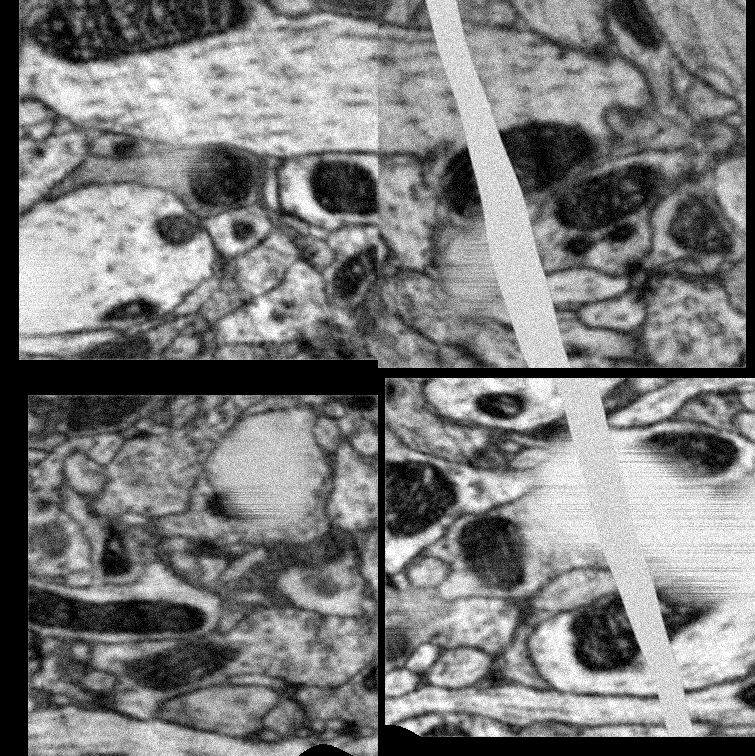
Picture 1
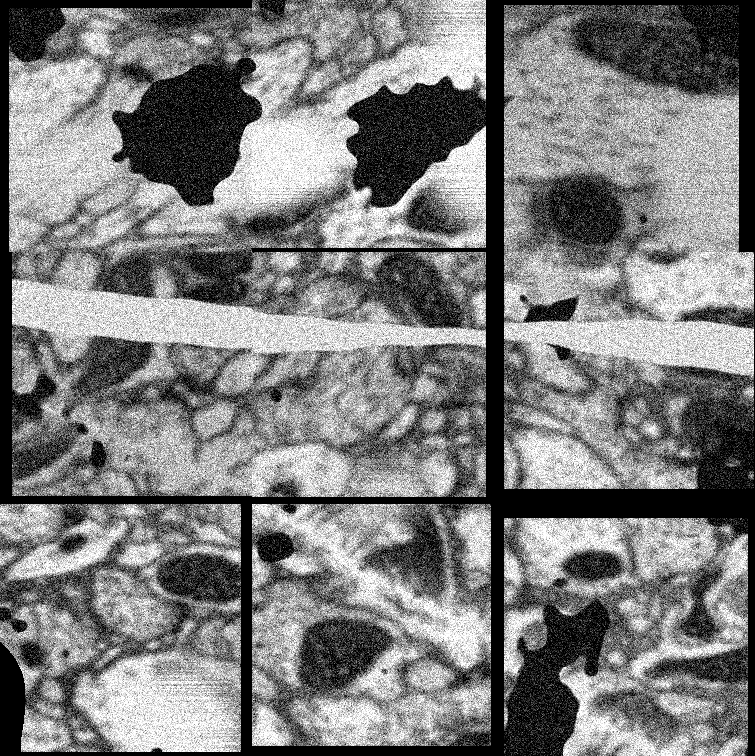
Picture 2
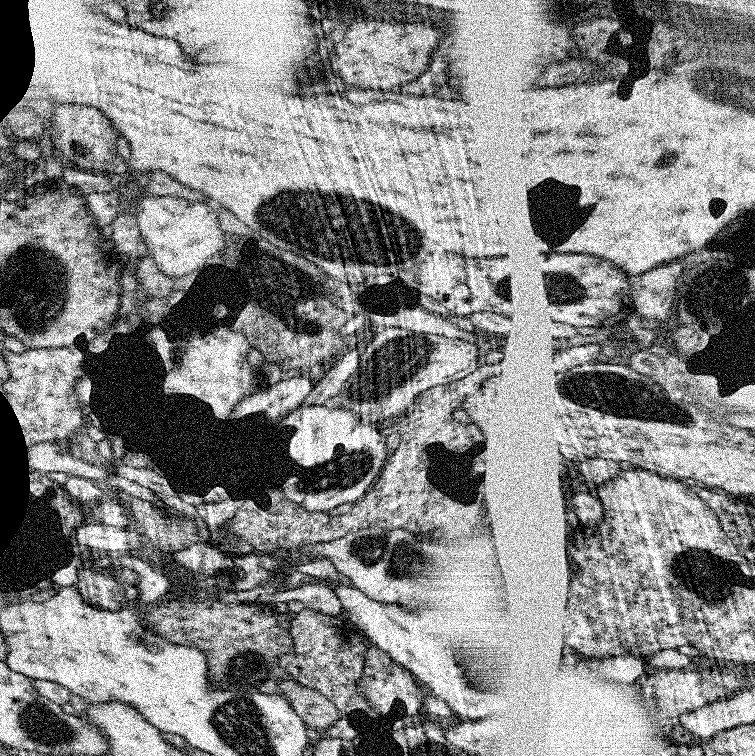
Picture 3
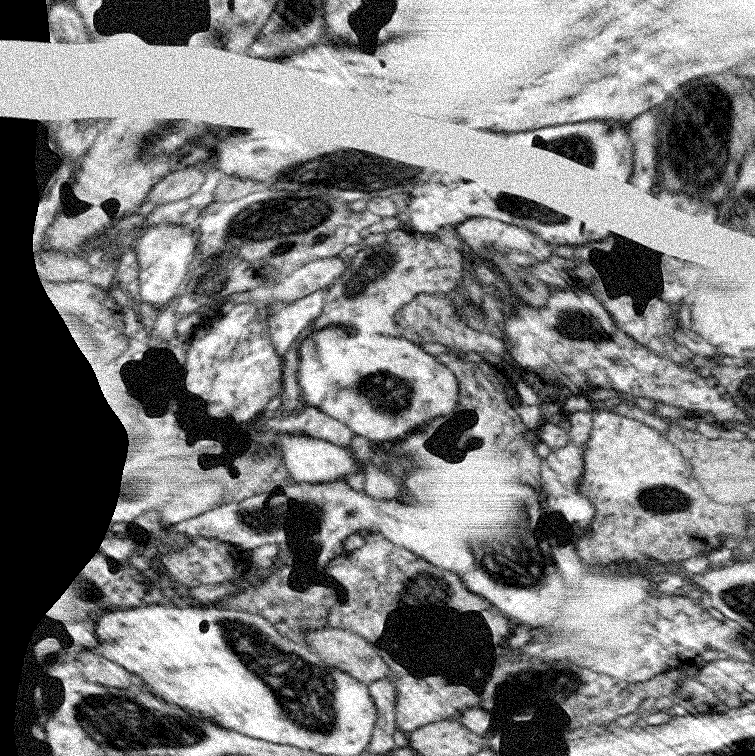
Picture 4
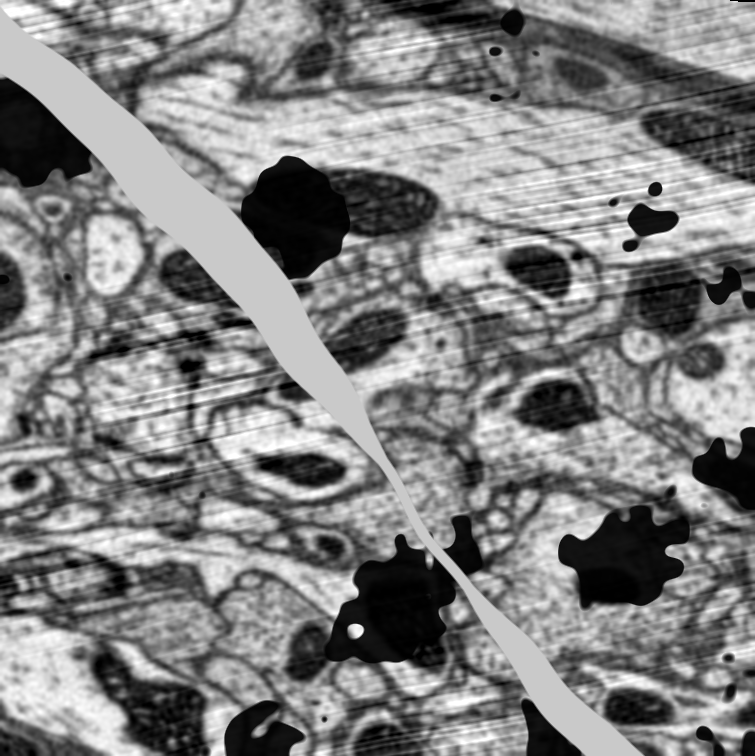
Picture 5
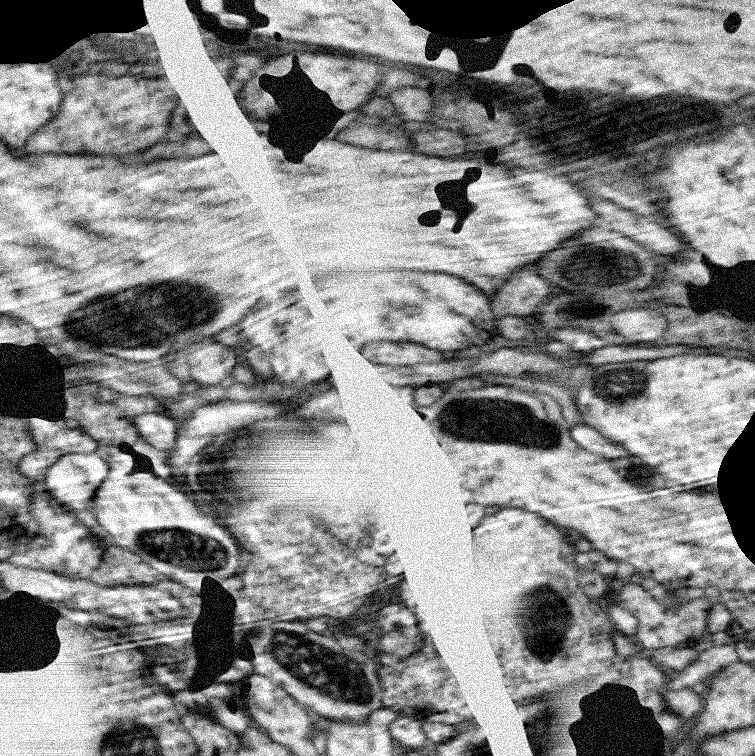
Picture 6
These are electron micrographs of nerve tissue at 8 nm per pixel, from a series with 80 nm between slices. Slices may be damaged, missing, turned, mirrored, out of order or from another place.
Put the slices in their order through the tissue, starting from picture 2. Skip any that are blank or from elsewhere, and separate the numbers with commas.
2, 1, 4, 5, 3, 6

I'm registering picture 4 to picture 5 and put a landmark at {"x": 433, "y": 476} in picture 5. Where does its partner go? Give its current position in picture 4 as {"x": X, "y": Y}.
{"x": 486, "y": 392}

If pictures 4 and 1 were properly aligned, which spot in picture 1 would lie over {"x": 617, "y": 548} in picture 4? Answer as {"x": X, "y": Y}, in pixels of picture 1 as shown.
{"x": 317, "y": 551}

